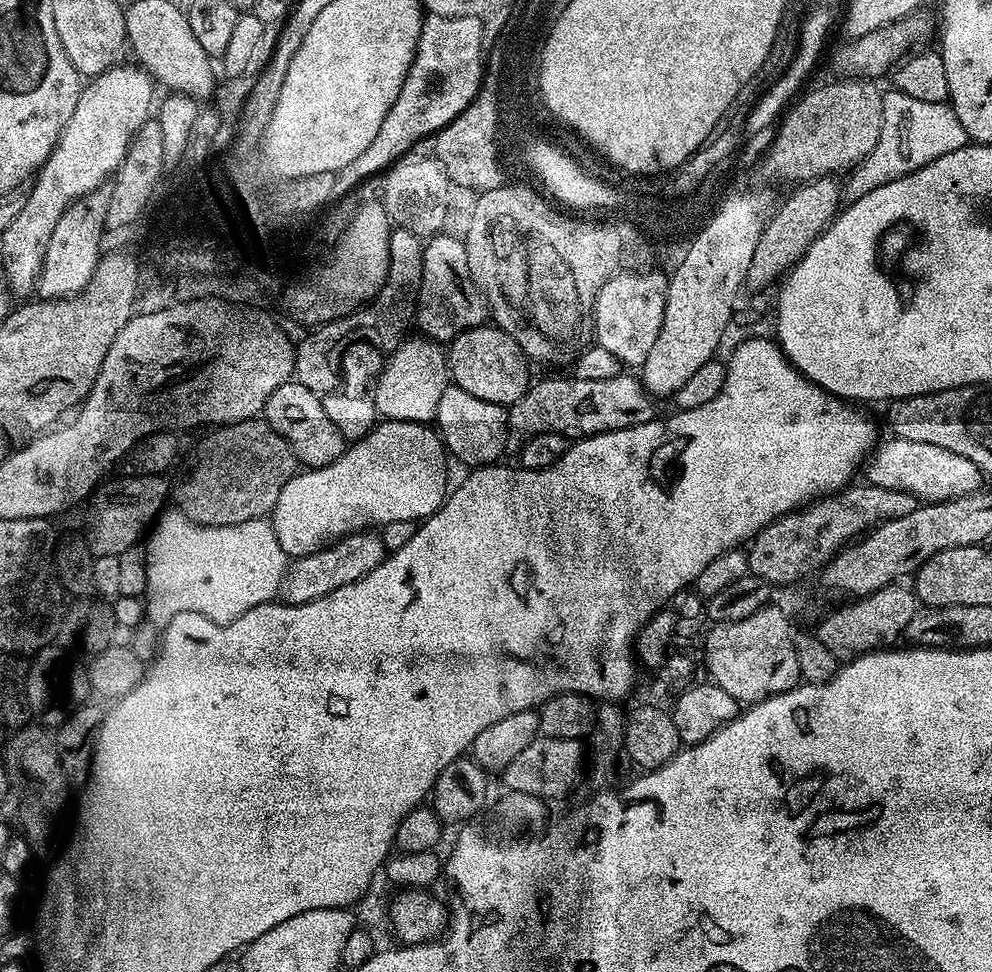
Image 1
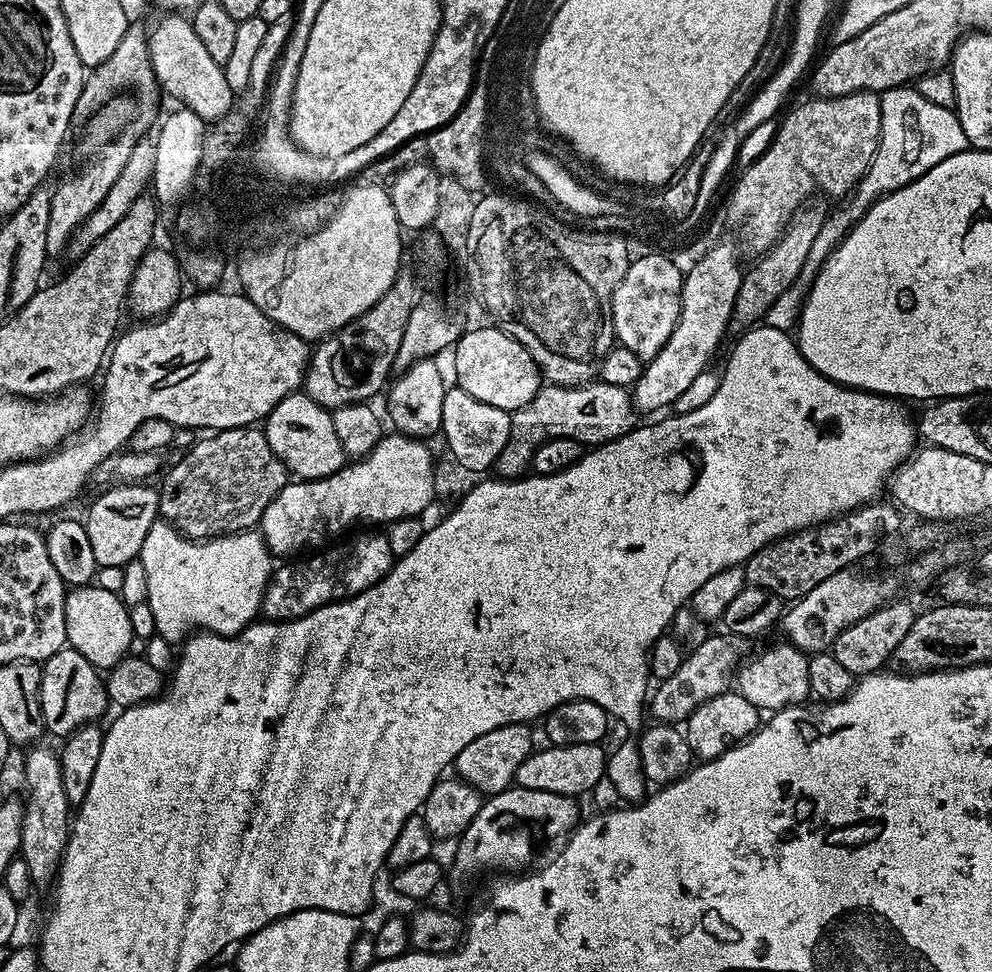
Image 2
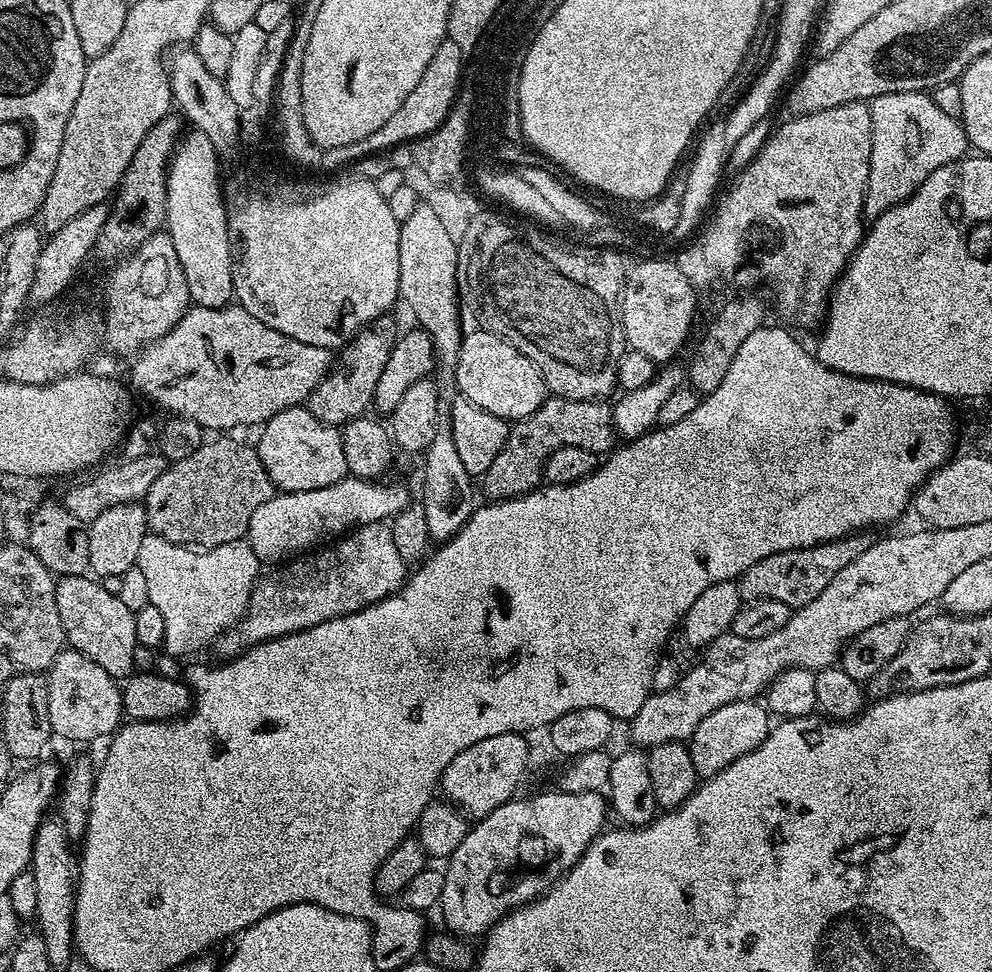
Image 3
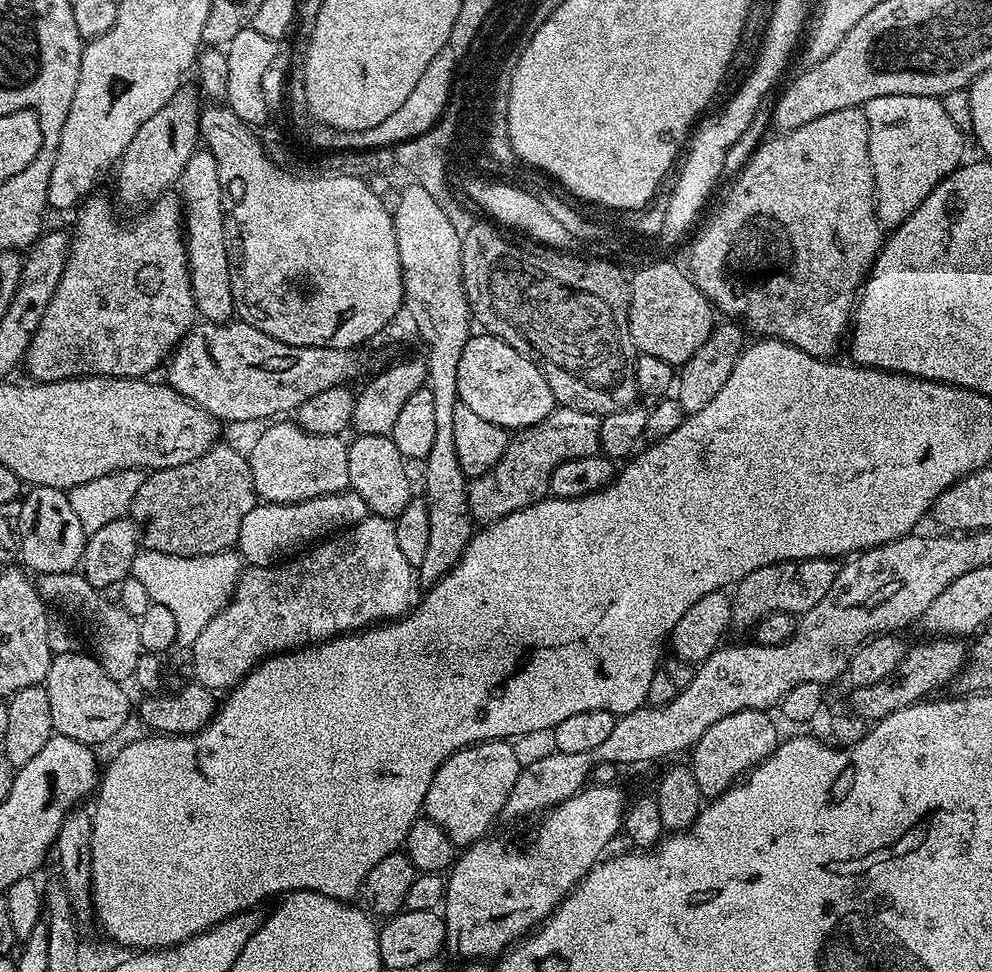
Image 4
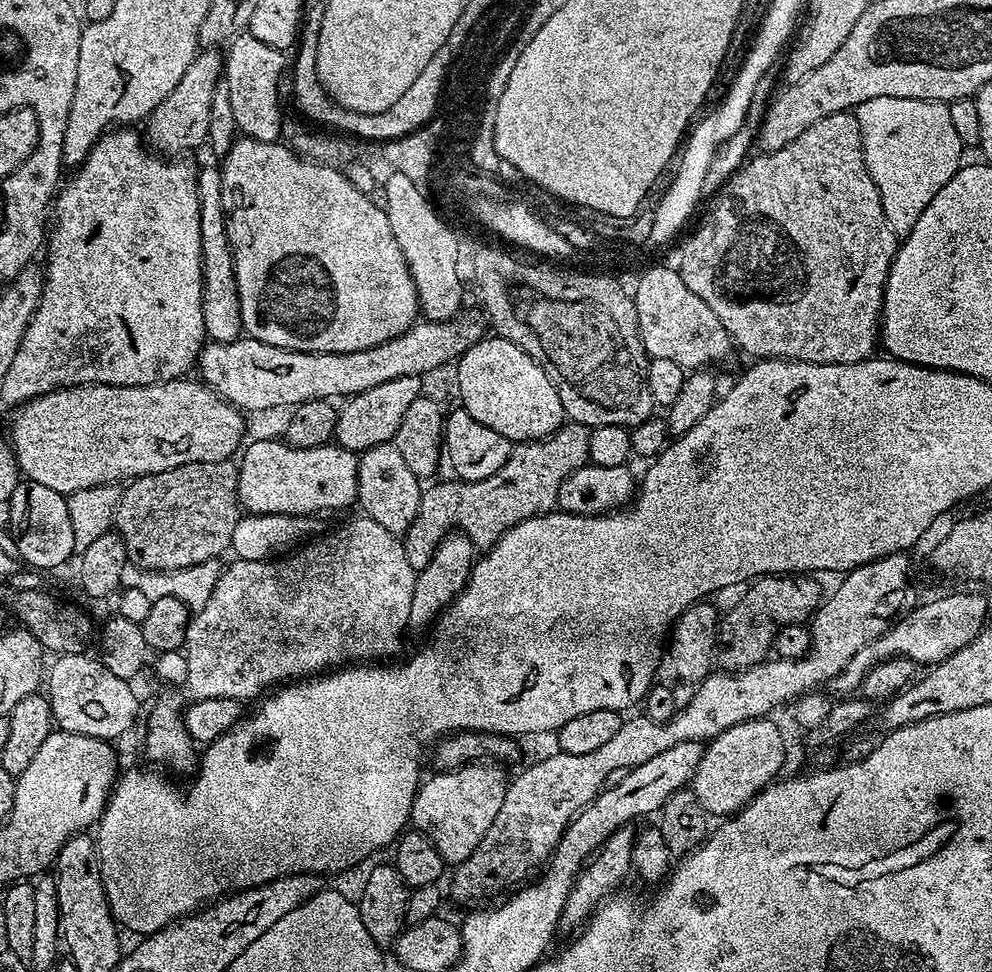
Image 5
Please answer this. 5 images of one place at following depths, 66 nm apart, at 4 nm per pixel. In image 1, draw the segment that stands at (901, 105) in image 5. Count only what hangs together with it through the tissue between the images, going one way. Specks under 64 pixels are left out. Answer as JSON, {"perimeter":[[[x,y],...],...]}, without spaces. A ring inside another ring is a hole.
{"perimeter":[[[895,90],[885,91],[878,146],[874,146],[874,150],[865,158],[863,164],[847,177],[848,182],[843,183],[843,199],[848,204],[858,202],[863,196],[870,194],[870,190],[878,190],[878,186],[886,186],[886,182],[894,182],[942,158],[942,154],[962,150],[969,143],[966,126],[958,122],[958,114],[954,114],[951,103],[922,102],[919,98],[910,98],[910,94],[902,94]]]}

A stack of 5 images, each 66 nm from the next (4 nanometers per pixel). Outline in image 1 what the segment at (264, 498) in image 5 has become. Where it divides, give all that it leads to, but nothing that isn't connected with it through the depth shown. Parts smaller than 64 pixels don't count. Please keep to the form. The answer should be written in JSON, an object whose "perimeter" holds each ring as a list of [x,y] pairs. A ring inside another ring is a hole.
{"perimeter":[[[295,382],[278,386],[278,390],[270,394],[262,416],[277,434],[288,441],[292,453],[305,469],[330,466],[344,453],[344,435],[334,422],[330,422],[330,418],[326,418],[323,399],[317,393],[306,390],[306,386]]]}

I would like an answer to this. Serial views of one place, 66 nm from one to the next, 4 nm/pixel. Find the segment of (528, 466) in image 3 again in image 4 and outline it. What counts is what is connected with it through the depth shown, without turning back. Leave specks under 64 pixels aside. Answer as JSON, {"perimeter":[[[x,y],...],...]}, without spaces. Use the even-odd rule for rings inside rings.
{"perimeter":[[[555,407],[552,413],[542,422],[529,428],[521,428],[509,439],[502,458],[486,474],[475,477],[468,485],[468,511],[473,521],[487,526],[493,520],[501,520],[510,514],[522,511],[526,506],[536,504],[549,495],[548,487],[554,470],[564,460],[570,458],[586,458],[600,452],[600,421],[601,417],[593,412],[583,412],[573,408]]]}

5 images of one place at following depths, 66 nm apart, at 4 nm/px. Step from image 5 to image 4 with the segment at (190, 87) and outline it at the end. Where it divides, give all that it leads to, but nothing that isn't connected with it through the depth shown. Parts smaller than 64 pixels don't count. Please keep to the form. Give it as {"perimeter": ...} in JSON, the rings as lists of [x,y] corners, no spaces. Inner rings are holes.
{"perimeter":[[[181,86],[174,94],[174,98],[170,98],[170,102],[166,102],[166,106],[162,106],[162,110],[154,114],[154,118],[138,126],[138,134],[130,138],[130,146],[126,146],[126,150],[120,156],[116,196],[126,207],[143,209],[165,195],[171,189],[168,187],[171,184],[173,187],[179,181],[186,162],[190,162],[190,158],[197,152],[202,140],[200,134],[202,103],[200,104],[199,98],[196,97],[197,89],[188,87]]]}

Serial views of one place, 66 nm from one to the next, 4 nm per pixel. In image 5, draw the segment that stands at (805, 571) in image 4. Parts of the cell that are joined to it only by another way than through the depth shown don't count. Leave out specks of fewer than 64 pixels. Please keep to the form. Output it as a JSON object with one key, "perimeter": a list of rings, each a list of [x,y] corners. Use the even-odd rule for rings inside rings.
{"perimeter":[[[773,574],[758,576],[751,581],[743,589],[744,597],[728,613],[720,616],[720,627],[716,633],[718,647],[714,653],[715,663],[723,671],[741,672],[743,668],[769,659],[780,628],[811,621],[818,607],[816,595],[820,592],[820,584],[816,580],[819,579],[808,574]]]}

